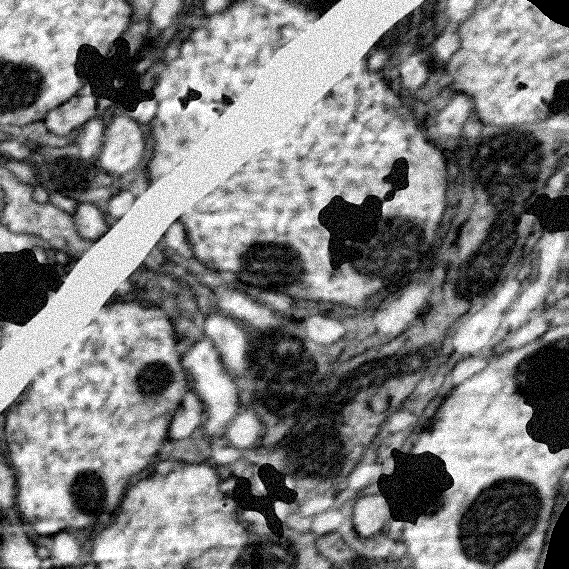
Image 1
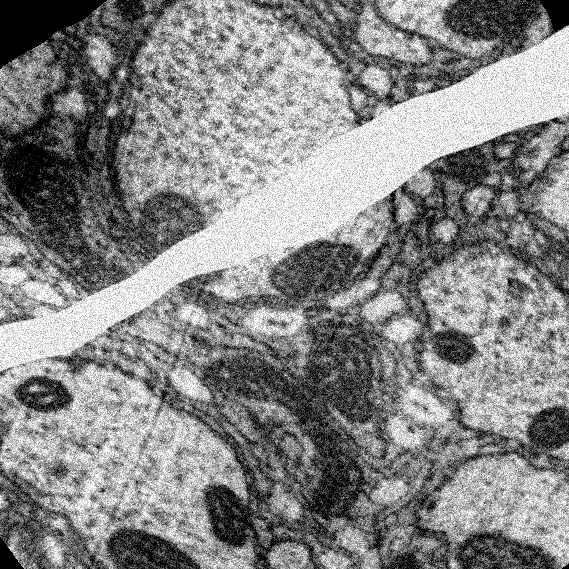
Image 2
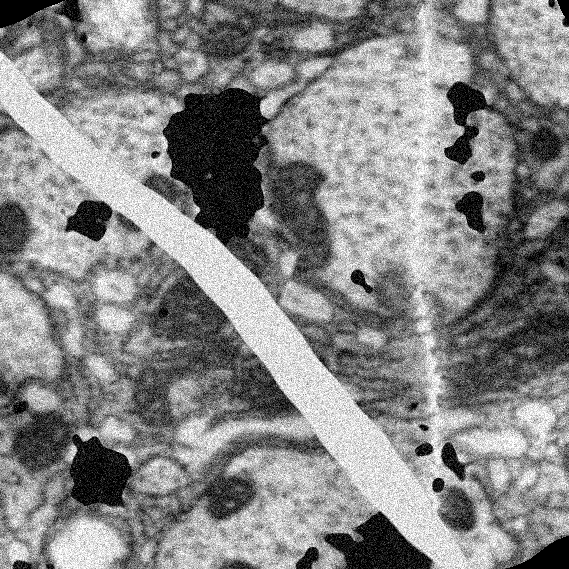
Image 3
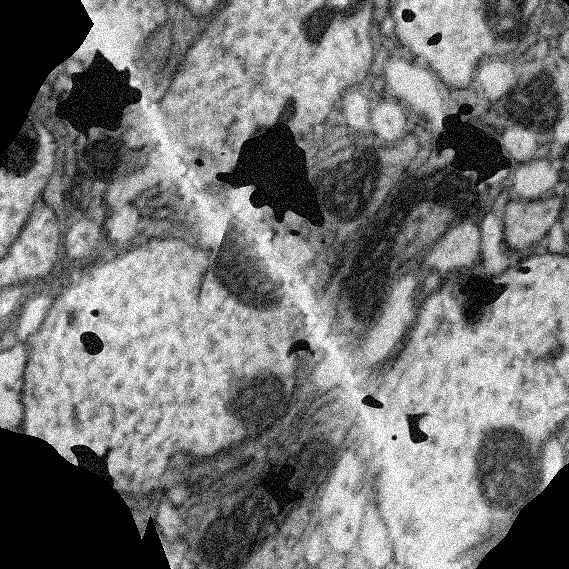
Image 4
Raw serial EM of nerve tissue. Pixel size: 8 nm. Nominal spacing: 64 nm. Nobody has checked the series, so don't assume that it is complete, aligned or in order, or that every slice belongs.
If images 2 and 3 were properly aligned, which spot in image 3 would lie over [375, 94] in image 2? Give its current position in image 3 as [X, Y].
[301, 57]

